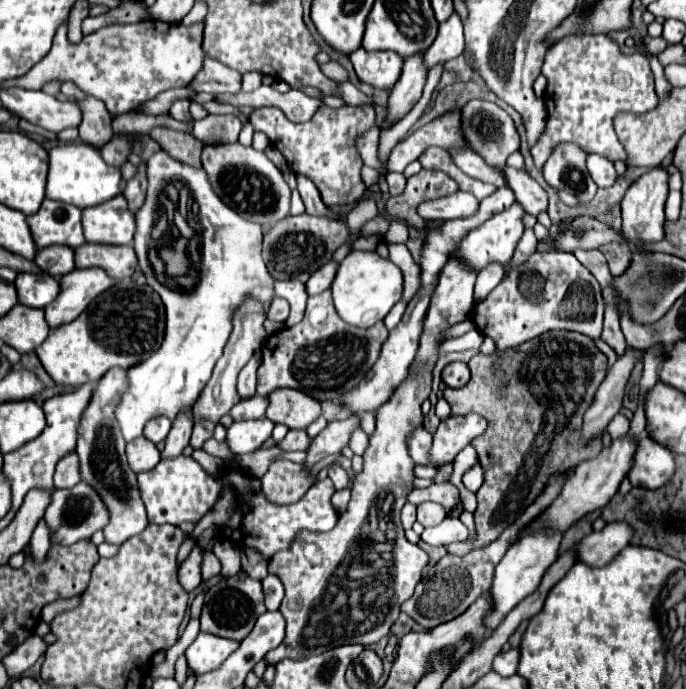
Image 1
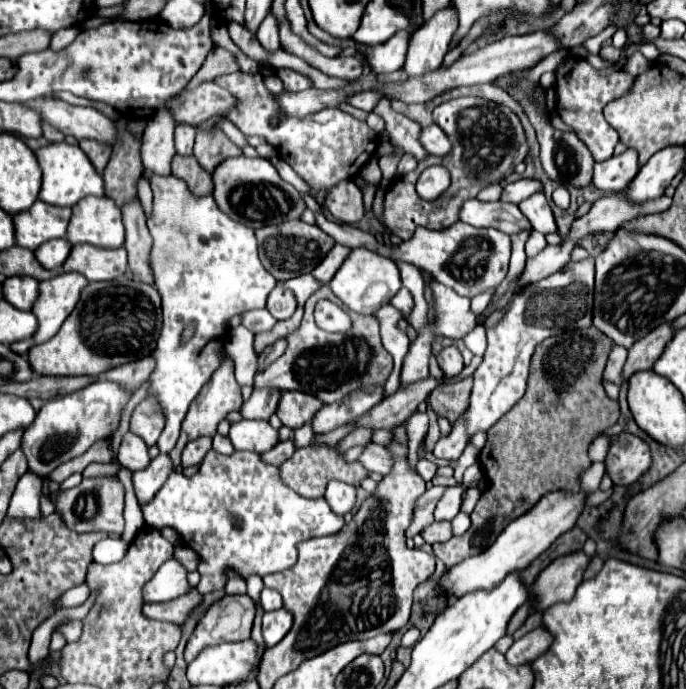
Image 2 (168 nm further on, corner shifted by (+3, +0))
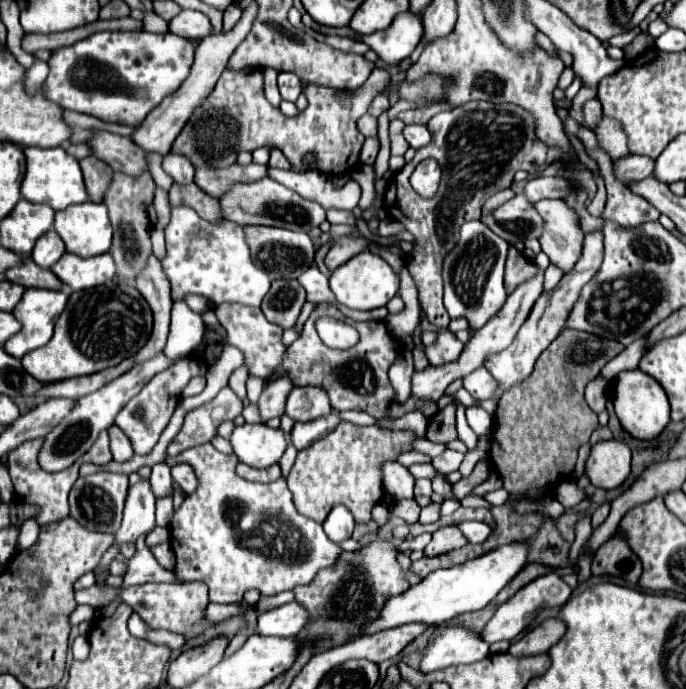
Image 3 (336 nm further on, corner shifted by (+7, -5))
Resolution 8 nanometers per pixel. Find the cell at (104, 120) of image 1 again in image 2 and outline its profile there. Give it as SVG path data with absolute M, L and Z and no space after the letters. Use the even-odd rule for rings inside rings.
M91 138L79 140L79 146L89 156L89 160L97 168L97 172L103 172L105 164L109 162L109 156L111 156L111 146L103 144L103 142L97 142L97 140L91 140Z

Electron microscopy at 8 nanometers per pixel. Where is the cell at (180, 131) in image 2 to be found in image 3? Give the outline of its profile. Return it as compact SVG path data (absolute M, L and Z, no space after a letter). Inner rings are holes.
M167 153L163 157L163 169L165 169L165 173L169 173L173 177L173 181L177 185L193 183L193 175L195 175L193 165L189 165L189 161L185 161L185 157L181 157L177 153Z

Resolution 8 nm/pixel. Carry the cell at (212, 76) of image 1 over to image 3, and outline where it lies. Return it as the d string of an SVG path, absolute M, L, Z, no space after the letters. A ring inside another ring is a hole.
M375 67L369 79L357 89L331 89L321 85L307 87L309 107L297 117L289 119L279 109L271 107L263 95L263 69L225 69L215 83L207 99L195 109L193 123L185 123L185 129L173 143L173 153L185 155L193 167L223 169L237 161L239 151L253 151L261 145L275 145L303 173L301 157L309 151L317 153L317 169L327 175L349 173L359 163L359 151L365 137L357 129L357 119L367 113L375 95L387 89L391 75L383 67Z

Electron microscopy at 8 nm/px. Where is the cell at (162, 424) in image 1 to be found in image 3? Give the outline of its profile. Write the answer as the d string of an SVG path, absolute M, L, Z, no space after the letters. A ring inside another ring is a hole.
M183 359L177 365L171 365L169 369L157 373L115 417L115 425L121 427L121 431L129 437L131 447L137 455L145 455L149 453L155 443L159 441L159 435L163 433L163 429L167 427L177 403L179 403L179 395L183 391L183 387L187 385L189 377L195 375L203 375L207 371L205 365L199 365L199 361L195 359Z

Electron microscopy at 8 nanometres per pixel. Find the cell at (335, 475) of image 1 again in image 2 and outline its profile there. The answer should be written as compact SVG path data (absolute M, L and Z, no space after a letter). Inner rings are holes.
M331 480L327 484L327 492L325 492L325 500L329 502L329 506L333 508L333 512L337 512L339 516L343 516L345 512L349 512L355 504L355 488L347 482L341 480Z

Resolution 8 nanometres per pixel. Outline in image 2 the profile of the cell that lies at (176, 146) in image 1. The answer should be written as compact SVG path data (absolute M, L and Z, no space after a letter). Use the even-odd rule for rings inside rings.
M175 154L173 162L171 162L171 172L175 176L181 176L189 188L193 188L193 192L197 194L211 194L213 190L213 182L211 182L211 174L201 168L201 164L197 162L197 158L191 154L191 156L181 156L181 154Z

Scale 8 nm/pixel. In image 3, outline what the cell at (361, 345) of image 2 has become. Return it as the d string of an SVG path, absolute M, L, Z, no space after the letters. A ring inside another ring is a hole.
M321 303L305 321L303 335L293 345L289 345L285 361L281 363L277 371L287 371L287 377L291 377L293 383L299 387L305 387L305 385L323 387L329 393L329 399L335 411L357 409L357 411L369 413L375 419L389 419L389 409L395 401L395 389L389 383L387 371L399 353L401 353L401 343L389 335L385 321L357 323L345 317L337 307ZM325 315L335 317L335 319L345 319L349 325L353 325L361 335L359 343L347 351L335 351L335 349L325 347L315 331L315 321Z

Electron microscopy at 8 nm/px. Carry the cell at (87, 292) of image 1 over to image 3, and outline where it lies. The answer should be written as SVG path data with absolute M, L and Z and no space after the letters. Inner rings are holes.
M25 289L13 315L21 321L21 331L5 341L3 349L21 359L25 353L45 345L53 335L53 325L67 305L69 295L65 291Z

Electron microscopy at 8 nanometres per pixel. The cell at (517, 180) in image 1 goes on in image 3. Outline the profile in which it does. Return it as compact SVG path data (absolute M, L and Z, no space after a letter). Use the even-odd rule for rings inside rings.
M541 199L537 211L545 217L545 233L539 243L549 261L569 273L583 251L581 217L563 199Z

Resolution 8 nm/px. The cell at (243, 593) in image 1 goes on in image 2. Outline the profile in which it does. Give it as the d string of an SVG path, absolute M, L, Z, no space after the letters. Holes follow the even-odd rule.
M247 594L215 600L187 642L185 662L193 660L193 656L197 656L197 652L205 646L247 640L251 636L255 612L255 602Z

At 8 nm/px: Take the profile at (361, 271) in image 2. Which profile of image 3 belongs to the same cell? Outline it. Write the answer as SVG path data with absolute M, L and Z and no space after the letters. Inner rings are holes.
M363 251L363 253L355 255L353 259L349 259L347 263L339 265L331 273L329 287L335 293L339 303L343 303L343 305L347 305L351 309L369 311L369 309L385 307L397 295L397 291L399 291L399 277L391 269L391 265L387 261L383 261L379 255L375 255L371 251Z

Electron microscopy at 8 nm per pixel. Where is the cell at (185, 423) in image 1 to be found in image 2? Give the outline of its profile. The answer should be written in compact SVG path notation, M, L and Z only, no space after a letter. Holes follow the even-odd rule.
M159 454L157 458L151 460L151 464L145 470L135 472L133 484L135 484L139 504L145 504L145 500L149 500L149 496L153 496L153 492L157 492L161 484L165 484L171 472L173 472L173 462L169 454Z

